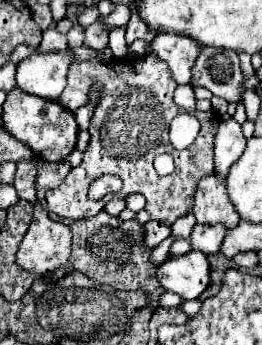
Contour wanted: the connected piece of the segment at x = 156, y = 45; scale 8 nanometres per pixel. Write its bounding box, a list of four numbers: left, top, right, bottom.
[151,33,203,85]

